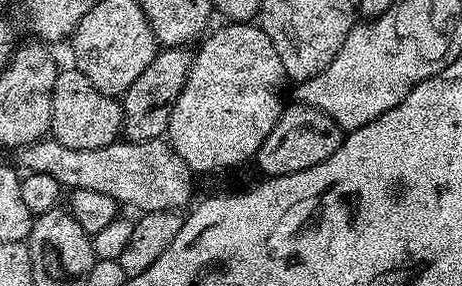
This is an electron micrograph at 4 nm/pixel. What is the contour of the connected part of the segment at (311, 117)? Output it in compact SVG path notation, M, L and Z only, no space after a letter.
M293 105L283 109L256 155L256 163L263 170L263 175L271 178L316 168L320 160L328 160L328 156L332 156L332 152L342 146L344 131L328 112L316 106Z

